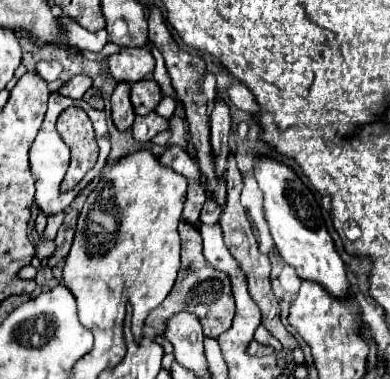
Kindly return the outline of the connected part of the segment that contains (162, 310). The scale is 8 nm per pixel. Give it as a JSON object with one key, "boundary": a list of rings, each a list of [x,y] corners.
{"boundary":[[[188,226],[190,230],[182,232],[180,230],[180,238],[186,242],[182,242],[182,266],[176,278],[174,288],[170,290],[170,294],[166,296],[166,300],[150,312],[150,316],[146,318],[148,326],[158,328],[158,332],[164,330],[164,322],[180,312],[180,310],[192,310],[204,328],[204,336],[206,338],[218,338],[222,332],[228,330],[228,326],[232,324],[232,314],[234,314],[234,302],[232,302],[232,290],[228,286],[228,278],[224,278],[224,274],[220,274],[220,270],[216,270],[210,262],[206,262],[206,258],[202,256],[202,238],[200,232],[194,230],[192,226]]]}

